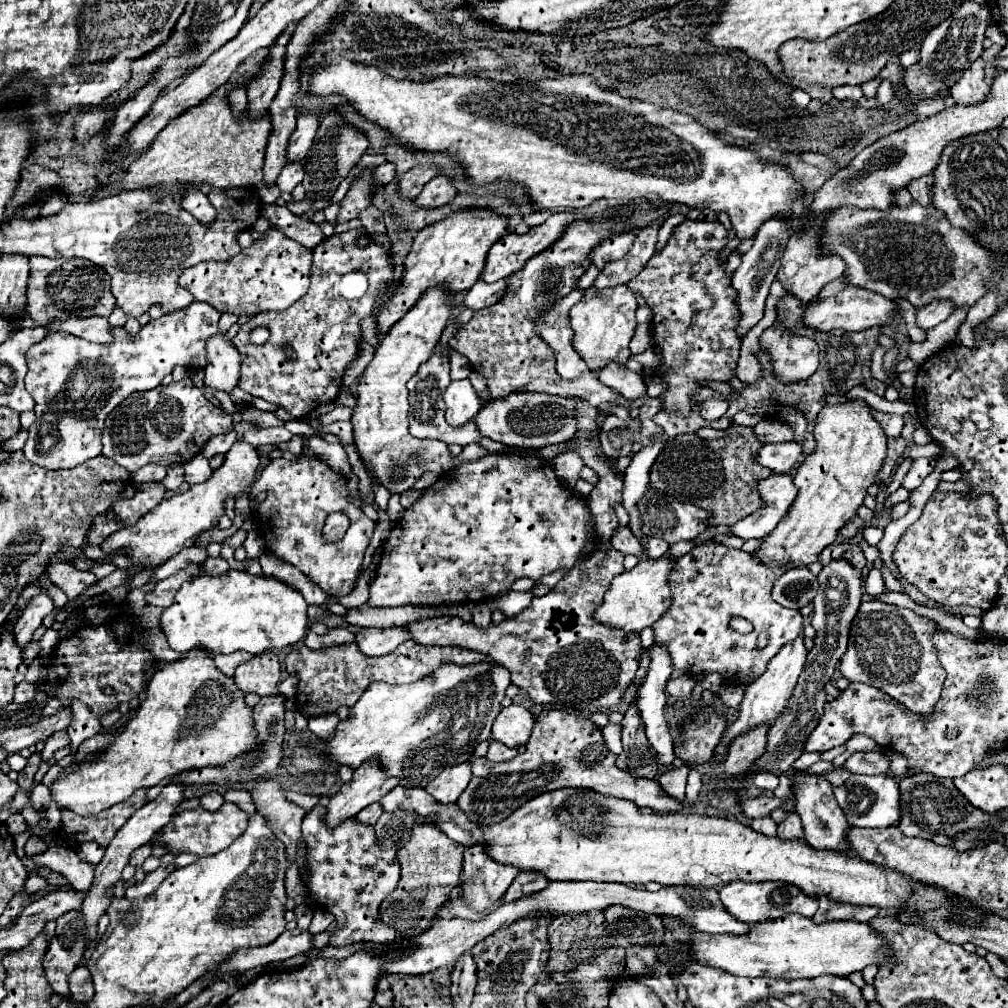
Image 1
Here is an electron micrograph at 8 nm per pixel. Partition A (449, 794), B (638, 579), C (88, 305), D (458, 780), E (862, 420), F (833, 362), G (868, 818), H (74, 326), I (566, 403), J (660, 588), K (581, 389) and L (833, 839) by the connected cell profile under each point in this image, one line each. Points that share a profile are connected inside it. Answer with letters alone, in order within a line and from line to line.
A D
B J
C
E
F
G
H
I
K
L

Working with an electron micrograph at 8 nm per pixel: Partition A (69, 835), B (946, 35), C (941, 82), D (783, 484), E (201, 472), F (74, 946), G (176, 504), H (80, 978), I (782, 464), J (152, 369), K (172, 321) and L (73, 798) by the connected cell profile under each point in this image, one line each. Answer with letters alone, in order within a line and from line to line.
A
B C
D
E
F
G
H
I
J K
L

